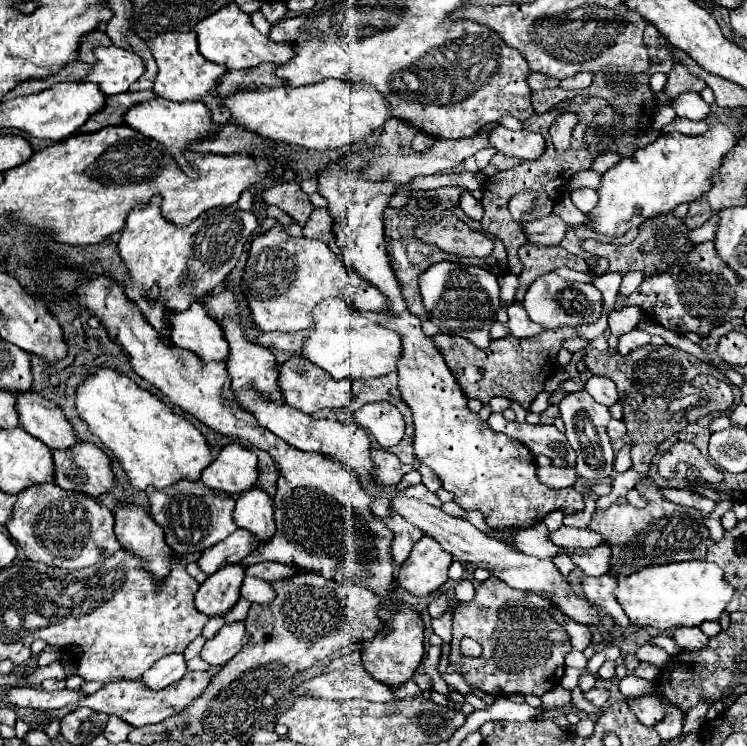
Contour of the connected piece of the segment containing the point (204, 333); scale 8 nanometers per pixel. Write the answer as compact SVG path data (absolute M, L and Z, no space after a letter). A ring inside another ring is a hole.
M201 303L185 311L167 313L167 329L169 339L177 347L197 353L205 363L227 359L229 355L229 345L221 327L205 313Z

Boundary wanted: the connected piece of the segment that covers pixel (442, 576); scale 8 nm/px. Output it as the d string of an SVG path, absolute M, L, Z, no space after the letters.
M423 535L413 545L411 555L401 563L397 585L415 597L425 597L447 581L447 569L451 561L451 553L443 551L433 537Z

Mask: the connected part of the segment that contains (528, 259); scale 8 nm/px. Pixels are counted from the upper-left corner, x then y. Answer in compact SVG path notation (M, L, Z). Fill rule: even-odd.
M525 243L519 247L519 257L523 261L523 273L519 275L519 289L515 299L521 301L523 293L527 291L527 287L541 275L555 271L557 267L569 267L575 271L589 271L589 265L583 257L571 255L567 253L561 245L551 245L551 247L543 247L543 245L533 245L533 243Z

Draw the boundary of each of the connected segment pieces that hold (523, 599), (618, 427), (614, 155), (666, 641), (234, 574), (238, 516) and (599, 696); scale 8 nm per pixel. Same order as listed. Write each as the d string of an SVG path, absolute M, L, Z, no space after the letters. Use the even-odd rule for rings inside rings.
M497 577L485 579L475 589L475 599L471 603L459 603L459 607L453 613L453 639L451 639L451 661L457 661L467 671L465 681L469 685L477 685L483 693L495 695L543 695L549 689L559 685L559 679L565 671L565 655L571 651L569 637L561 625L557 625L549 617L551 605L543 601L537 593L527 593L519 589L511 589L507 583L499 581ZM463 637L475 639L483 647L481 657L465 657L459 653L459 643Z
M611 419L607 425L607 433L611 437L611 441L619 439L625 433L625 423L623 423L623 420Z
M605 151L605 153L599 153L599 157L597 157L595 163L593 163L593 169L599 171L599 173L603 173L603 171L611 169L613 165L617 165L621 159L623 159L623 155L619 155L617 151Z
M655 635L655 637L651 637L651 639L649 639L649 643L651 643L651 645L661 647L661 649L665 649L669 655L679 653L679 649L681 649L681 647L677 647L677 645L675 645L675 641L673 641L671 637L667 637L667 635Z
M225 565L223 569L215 571L205 583L201 583L195 597L195 607L209 617L225 615L239 599L243 577L243 565Z
M259 485L239 495L235 511L233 511L233 519L237 527L253 531L259 541L267 541L275 533L273 501Z
M595 687L595 689L587 691L585 697L587 697L595 707L603 707L603 705L607 703L607 699L609 699L609 691L607 691L605 687Z

